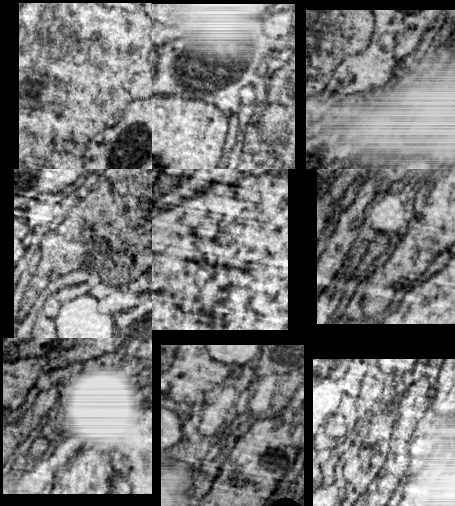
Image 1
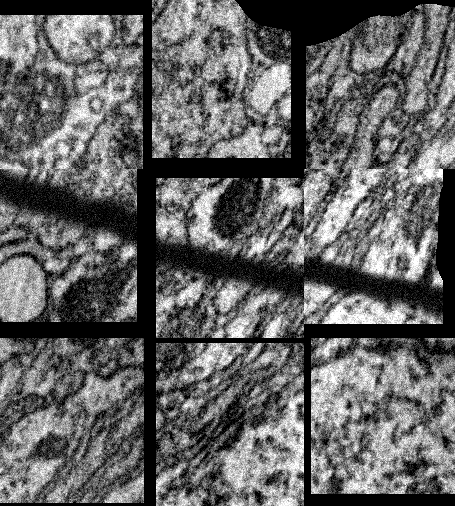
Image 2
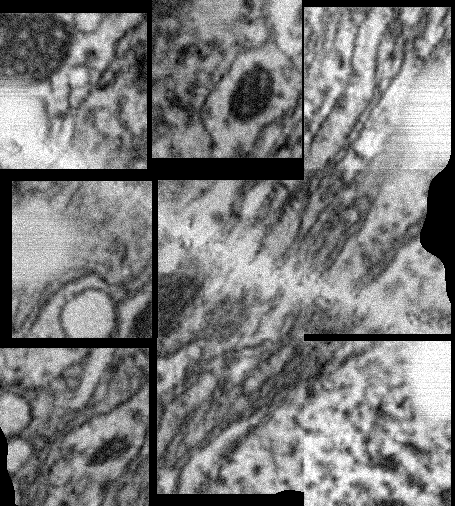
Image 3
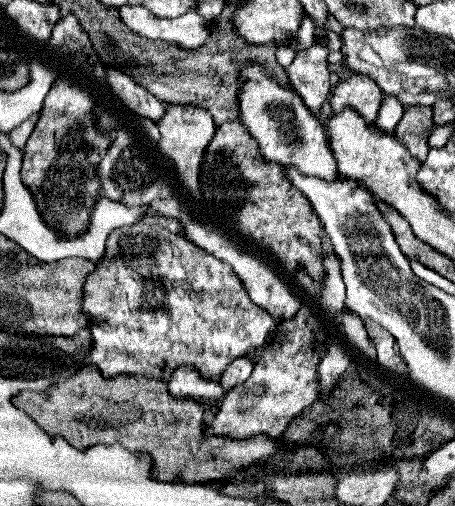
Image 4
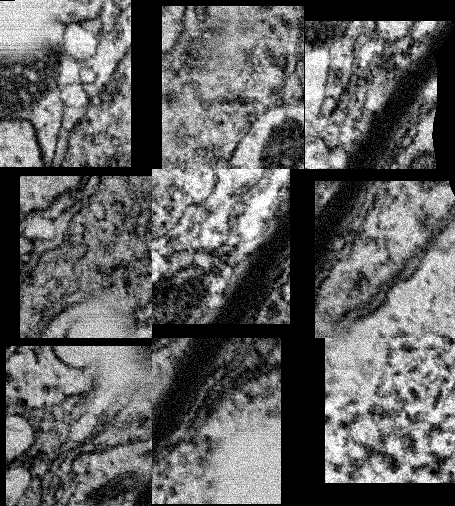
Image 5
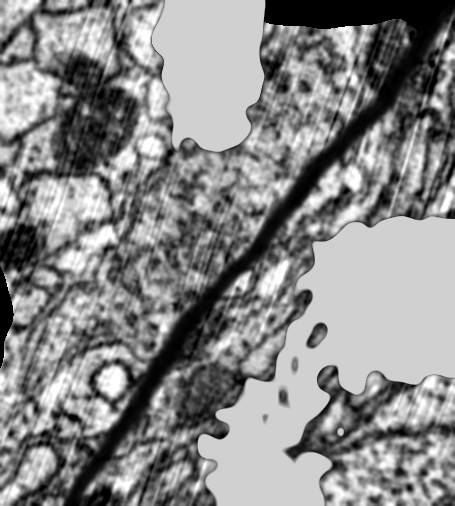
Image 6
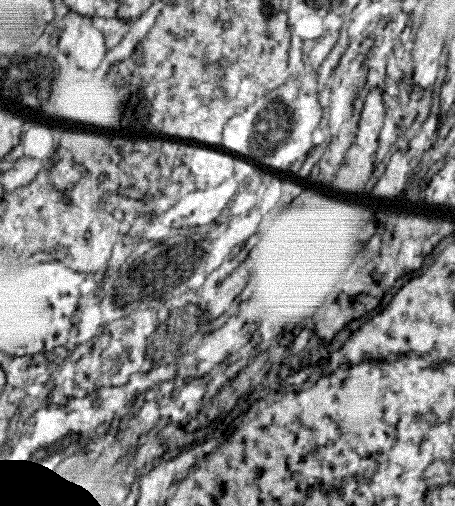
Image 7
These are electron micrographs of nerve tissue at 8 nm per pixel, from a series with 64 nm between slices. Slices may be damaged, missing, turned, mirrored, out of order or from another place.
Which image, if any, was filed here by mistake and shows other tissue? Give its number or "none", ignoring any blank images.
4

